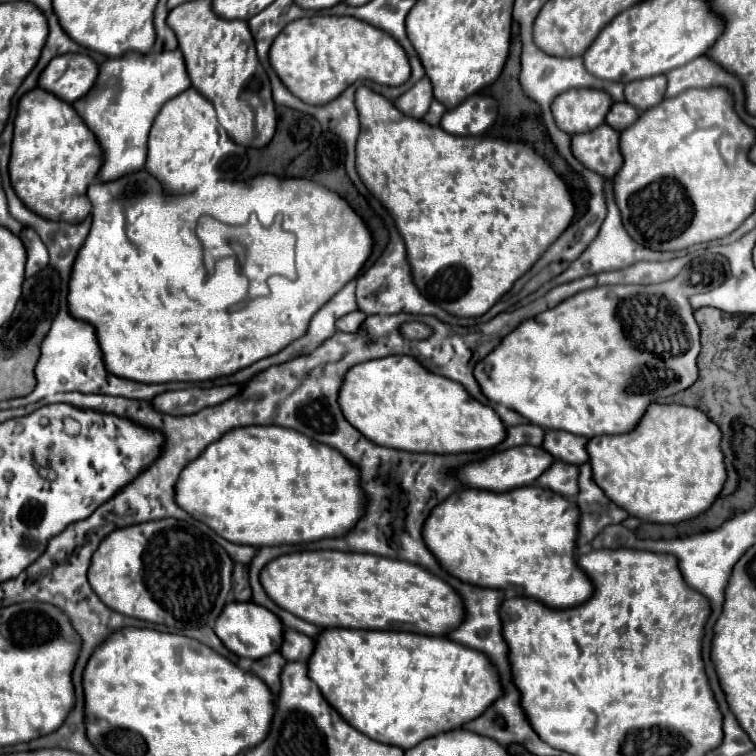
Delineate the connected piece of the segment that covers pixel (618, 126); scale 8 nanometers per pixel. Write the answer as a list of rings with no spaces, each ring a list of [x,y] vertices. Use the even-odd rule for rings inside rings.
[[[621,101],[621,103],[615,103],[615,105],[611,107],[611,111],[607,113],[605,123],[607,123],[609,127],[613,127],[615,131],[623,131],[625,127],[633,125],[633,123],[637,121],[637,117],[639,117],[639,111],[637,111],[633,105]]]

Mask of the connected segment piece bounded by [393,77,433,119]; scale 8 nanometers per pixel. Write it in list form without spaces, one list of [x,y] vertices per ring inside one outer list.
[[[423,77],[421,81],[417,81],[407,93],[403,93],[399,99],[395,99],[395,107],[413,119],[421,119],[429,105],[433,101],[433,91],[431,91],[431,81],[427,77]]]

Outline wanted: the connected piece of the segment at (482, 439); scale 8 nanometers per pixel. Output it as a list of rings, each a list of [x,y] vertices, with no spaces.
[[[409,355],[351,367],[339,389],[339,407],[343,417],[373,443],[411,453],[481,451],[505,439],[505,425],[491,407],[475,401],[459,383],[429,373]]]

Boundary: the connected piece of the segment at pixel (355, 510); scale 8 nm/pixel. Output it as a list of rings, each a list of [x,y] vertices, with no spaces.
[[[239,427],[239,429],[231,429],[229,433],[225,433],[221,439],[213,441],[211,445],[205,447],[205,451],[193,459],[189,463],[189,467],[185,467],[177,479],[175,485],[175,503],[187,511],[193,519],[205,523],[207,527],[211,527],[217,535],[221,535],[223,539],[237,543],[237,545],[251,545],[251,547],[261,547],[261,545],[283,545],[283,543],[309,543],[309,541],[317,541],[323,537],[339,537],[345,535],[345,531],[349,531],[353,527],[353,523],[357,523],[357,519],[361,517],[361,503],[365,503],[361,499],[361,487],[357,487],[357,469],[345,461],[345,457],[339,455],[339,451],[317,443],[293,429],[285,429],[285,427]]]

